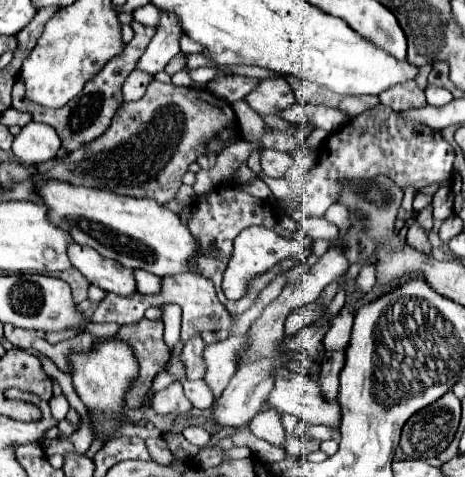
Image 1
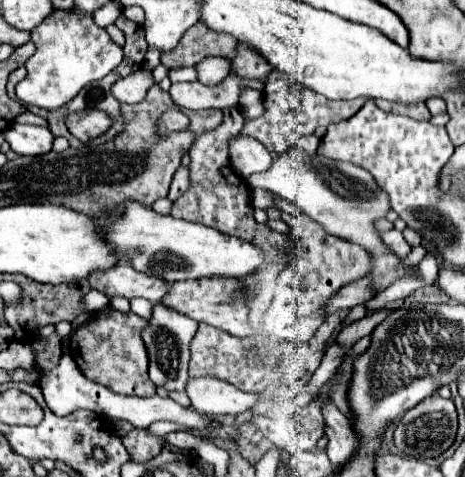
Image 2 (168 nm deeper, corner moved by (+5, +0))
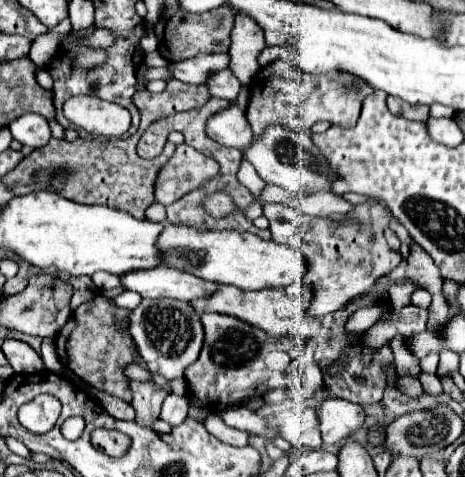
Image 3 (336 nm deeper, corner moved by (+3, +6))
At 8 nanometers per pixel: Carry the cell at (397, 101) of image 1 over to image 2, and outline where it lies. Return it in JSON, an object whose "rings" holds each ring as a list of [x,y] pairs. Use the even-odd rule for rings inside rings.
{"rings":[[[392,103],[392,113],[398,113],[398,115],[406,115],[406,117],[412,117],[412,119],[418,119],[418,121],[428,121],[430,119],[430,111],[424,103],[418,103],[414,107],[402,107],[400,103]]]}

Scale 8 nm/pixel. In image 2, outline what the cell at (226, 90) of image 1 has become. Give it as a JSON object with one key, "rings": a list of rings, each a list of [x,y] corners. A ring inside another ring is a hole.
{"rings":[[[206,57],[196,65],[198,81],[204,85],[218,85],[230,73],[230,61],[224,57]]]}

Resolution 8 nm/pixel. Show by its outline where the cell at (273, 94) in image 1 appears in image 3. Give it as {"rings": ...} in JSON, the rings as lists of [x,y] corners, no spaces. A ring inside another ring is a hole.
{"rings":[[[236,15],[230,43],[230,69],[244,83],[250,85],[252,77],[260,71],[258,55],[266,47],[264,31],[246,15]]]}

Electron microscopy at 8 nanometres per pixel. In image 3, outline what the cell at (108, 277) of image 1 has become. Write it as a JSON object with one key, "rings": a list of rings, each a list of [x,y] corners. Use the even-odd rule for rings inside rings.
{"rings":[[[156,267],[156,269],[140,269],[136,273],[124,273],[120,277],[126,289],[140,293],[148,299],[180,299],[192,301],[214,291],[214,283],[194,277],[192,273],[184,273],[170,267]]]}

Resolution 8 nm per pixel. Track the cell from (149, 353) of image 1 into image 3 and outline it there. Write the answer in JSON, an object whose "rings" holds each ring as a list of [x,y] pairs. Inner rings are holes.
{"rings":[[[98,295],[94,301],[80,305],[68,323],[58,333],[58,355],[62,363],[84,383],[102,389],[110,395],[116,395],[124,401],[132,401],[130,379],[124,375],[124,367],[136,363],[136,345],[126,329],[118,327],[118,321],[130,317],[130,309],[120,309],[112,305],[110,299]]]}

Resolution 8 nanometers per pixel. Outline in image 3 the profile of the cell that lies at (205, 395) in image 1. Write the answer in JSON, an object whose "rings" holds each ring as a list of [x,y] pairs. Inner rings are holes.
{"rings":[[[142,299],[130,315],[128,331],[140,351],[140,357],[146,361],[148,371],[166,379],[182,379],[184,369],[200,355],[204,341],[200,317],[190,303],[178,299]]]}

